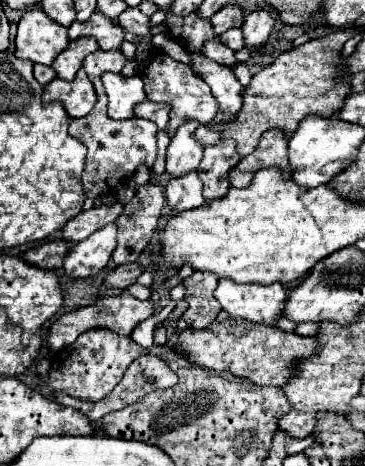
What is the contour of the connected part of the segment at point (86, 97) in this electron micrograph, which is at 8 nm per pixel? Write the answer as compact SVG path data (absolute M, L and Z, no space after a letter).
M78 70L76 78L72 82L54 78L50 84L46 84L42 100L44 102L58 100L64 104L70 118L80 118L80 116L86 116L94 108L96 92L94 92L94 86L88 80L86 72Z

